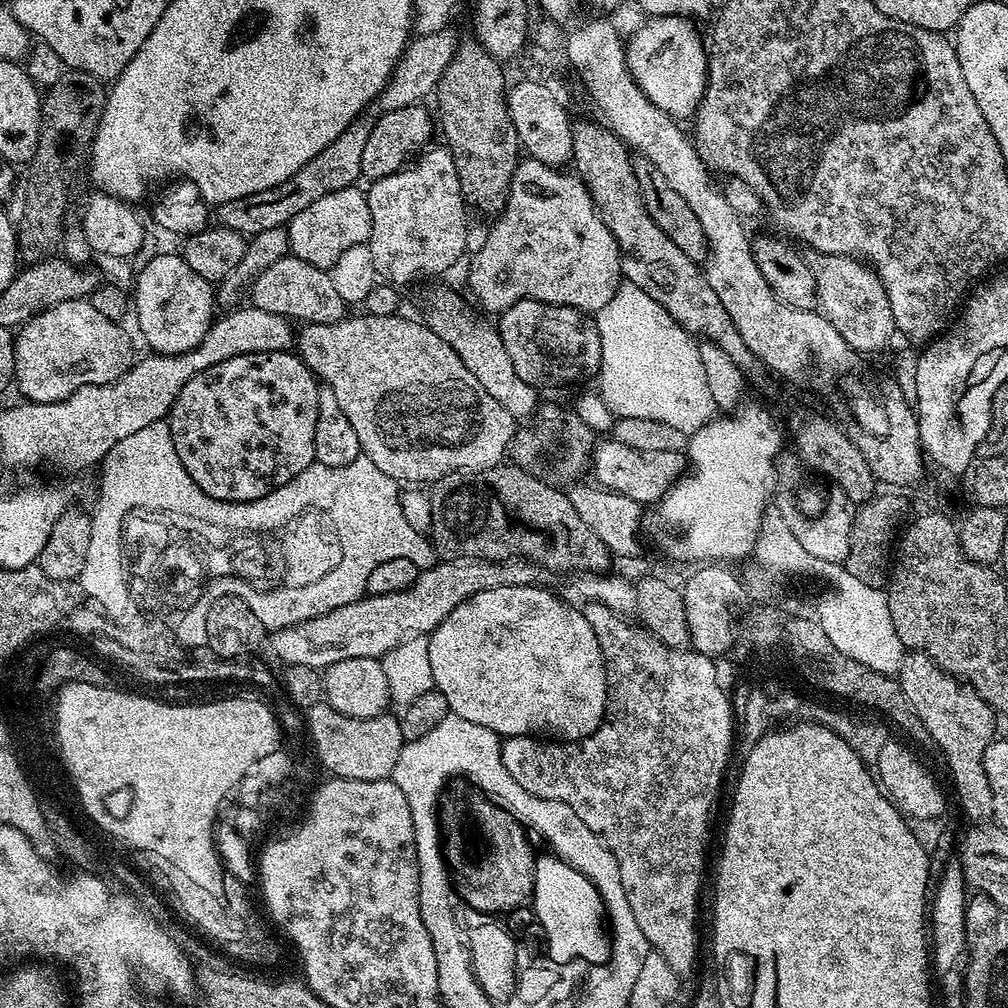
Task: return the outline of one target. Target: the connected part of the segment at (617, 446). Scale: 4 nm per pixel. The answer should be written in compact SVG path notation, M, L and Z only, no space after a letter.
M611 438L601 439L593 447L591 455L591 474L597 485L609 492L626 494L626 498L634 498L634 502L641 506L659 502L685 471L686 456L683 451L639 452Z

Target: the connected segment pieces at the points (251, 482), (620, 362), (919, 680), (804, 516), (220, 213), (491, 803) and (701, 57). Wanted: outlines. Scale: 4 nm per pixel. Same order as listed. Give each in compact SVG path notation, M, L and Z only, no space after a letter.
M288 350L283 352L251 352L239 355L237 358L227 359L225 362L218 363L217 366L210 366L209 369L196 374L183 386L174 406L166 417L170 426L170 434L174 438L174 450L178 450L178 458L182 462L182 466L186 466L186 474L190 474L190 478L194 478L198 490L210 494L210 498L238 502L239 504L262 498L266 494L270 494L270 490L290 482L298 474L302 474L302 470L309 468L316 458L314 454L314 428L318 426L320 389L317 377L305 366L304 361L299 355Z
M627 282L621 283L620 288L614 294L614 298L610 298L610 302L606 302L606 306L602 306L602 310L595 313L594 319L602 342L602 360L598 373L598 381L600 380L598 395L604 400L613 417L650 418L654 422L666 422L666 426L674 426L674 430L682 430L685 434L697 432L702 426L706 426L714 419L718 412L718 406L706 386L706 373L702 370L699 343L681 324L674 322L674 318L670 318L670 314L666 314L666 310L662 310L662 306L658 306L658 302L654 302L654 298L650 298L650 294L646 294L646 290L638 290L638 286Z
M912 652L903 657L898 671L901 688L918 717L928 731L933 745L940 747L952 784L956 787L955 803L969 816L969 821L984 822L991 817L994 794L990 794L990 782L986 778L984 755L986 746L997 739L996 709L989 706L972 687L956 676L940 669L925 652Z
M779 473L778 484L786 491L778 496L778 504L783 509L784 518L790 531L798 538L799 544L807 553L815 558L822 558L825 562L843 564L850 548L850 530L852 529L851 509L845 495L838 487L829 487L828 496L820 488L796 488L796 480L790 473Z
M361 114L356 121L330 146L326 146L302 170L298 170L286 182L278 182L278 186L270 186L270 190L258 190L258 194L246 194L246 198L230 198L230 202L215 205L214 220L221 228L229 228L240 232L245 238L262 234L262 230L274 230L288 225L306 206L318 202L318 198L326 198L334 190L346 190L353 187L355 180L362 170L362 153L367 140L370 139L370 130L374 120L368 114Z
M468 788L458 789L456 800L468 811L468 816L484 843L484 853L472 864L463 830L452 828L446 832L446 864L454 873L459 899L481 914L508 912L519 904L527 905L532 898L537 858L537 853L532 852L532 844L528 841L529 833L501 804L479 790Z
M654 16L645 21L636 33L626 40L624 53L632 70L632 77L639 82L646 98L650 98L654 106L658 106L658 110L673 118L691 117L700 107L700 100L708 86L708 50L705 41L700 41L700 32L692 25L695 23L689 17Z

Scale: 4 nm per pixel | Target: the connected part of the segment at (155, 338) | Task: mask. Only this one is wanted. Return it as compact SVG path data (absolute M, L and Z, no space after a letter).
M144 284L144 320L134 320L138 326L142 326L142 331L146 334L148 348L153 353L161 356L173 356L194 350L196 346L212 329L214 313L218 308L218 300L214 295L214 288L209 284Z

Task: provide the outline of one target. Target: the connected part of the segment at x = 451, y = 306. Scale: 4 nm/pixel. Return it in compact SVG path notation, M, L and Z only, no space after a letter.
M452 288L434 289L428 305L424 308L423 323L427 324L430 330L434 330L434 334L438 334L442 342L446 342L456 351L458 358L462 358L466 370L470 370L470 374L474 374L474 378L482 382L486 394L490 394L490 398L494 398L494 402L498 402L502 410L509 412L513 421L527 421L538 408L537 389L518 378L509 351L497 332L497 325L493 321L491 324L490 321L483 320L488 318L481 315L467 299L465 300Z

